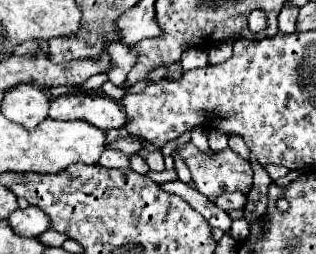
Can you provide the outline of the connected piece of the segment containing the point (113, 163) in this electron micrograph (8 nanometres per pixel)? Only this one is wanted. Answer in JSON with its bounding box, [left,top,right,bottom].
[99,148,129,168]

